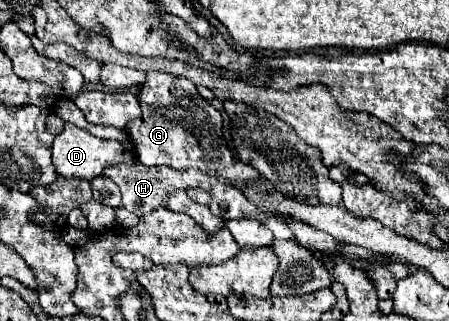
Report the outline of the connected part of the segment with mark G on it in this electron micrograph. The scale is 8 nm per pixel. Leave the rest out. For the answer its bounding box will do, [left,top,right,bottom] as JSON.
[127,72,265,182]

